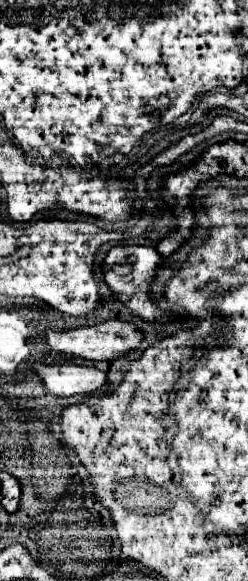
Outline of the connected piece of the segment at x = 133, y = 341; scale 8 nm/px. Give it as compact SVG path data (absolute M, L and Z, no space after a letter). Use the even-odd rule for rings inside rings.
M107 321L107 323L95 325L95 327L79 327L79 329L67 331L67 333L55 333L55 331L47 333L47 341L49 341L51 349L69 353L69 355L75 355L81 359L89 359L89 361L119 359L125 353L139 349L143 337L145 335L133 323L123 323L123 321Z

